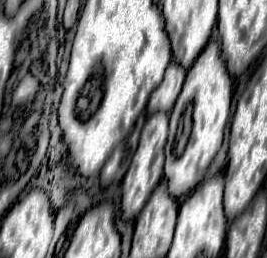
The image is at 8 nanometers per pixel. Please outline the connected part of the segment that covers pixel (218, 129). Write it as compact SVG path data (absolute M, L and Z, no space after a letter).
M209 42L209 46L205 46L205 50L201 52L201 58L197 58L197 62L187 72L183 92L177 100L177 106L171 111L169 150L173 148L173 138L175 138L175 132L177 132L177 126L179 126L185 106L193 104L193 132L191 132L189 144L181 156L167 156L167 160L165 160L165 180L167 180L169 192L175 198L189 196L189 192L205 178L209 164L213 162L215 154L219 152L219 148L223 144L225 126L227 126L229 114L231 114L231 98L233 98L233 82L225 70L225 62L221 58L221 48L217 42Z

